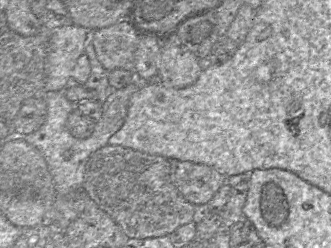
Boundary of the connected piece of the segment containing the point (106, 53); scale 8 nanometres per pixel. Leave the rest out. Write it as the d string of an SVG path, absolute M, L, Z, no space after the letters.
M125 21L96 29L93 47L106 71L124 69L134 72L134 53L139 42L134 29Z

